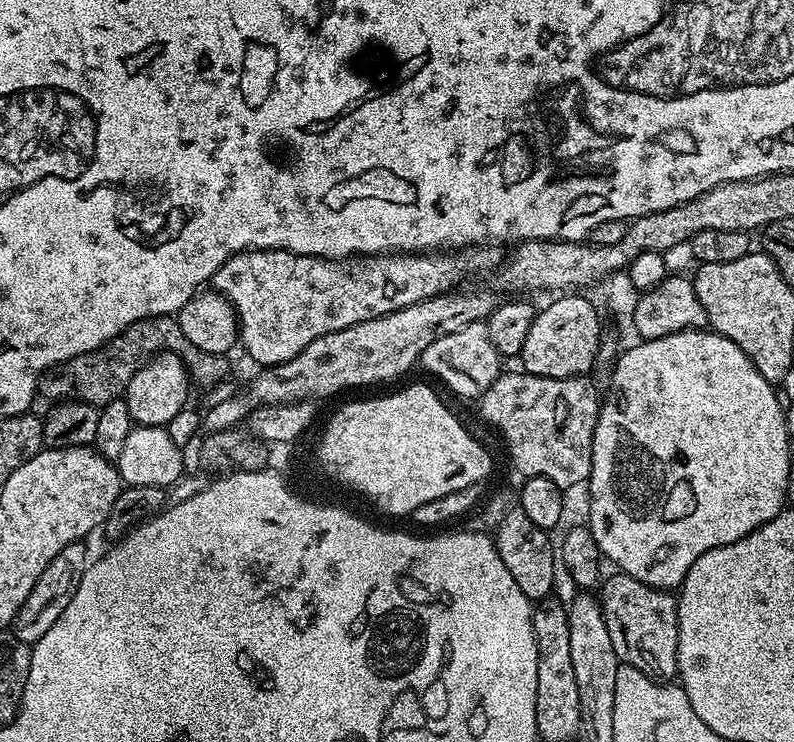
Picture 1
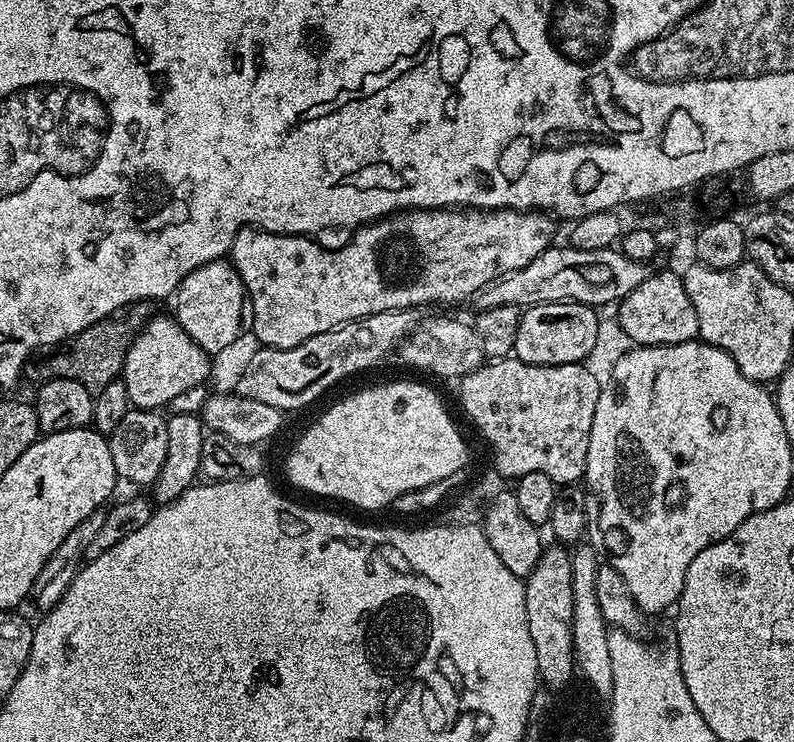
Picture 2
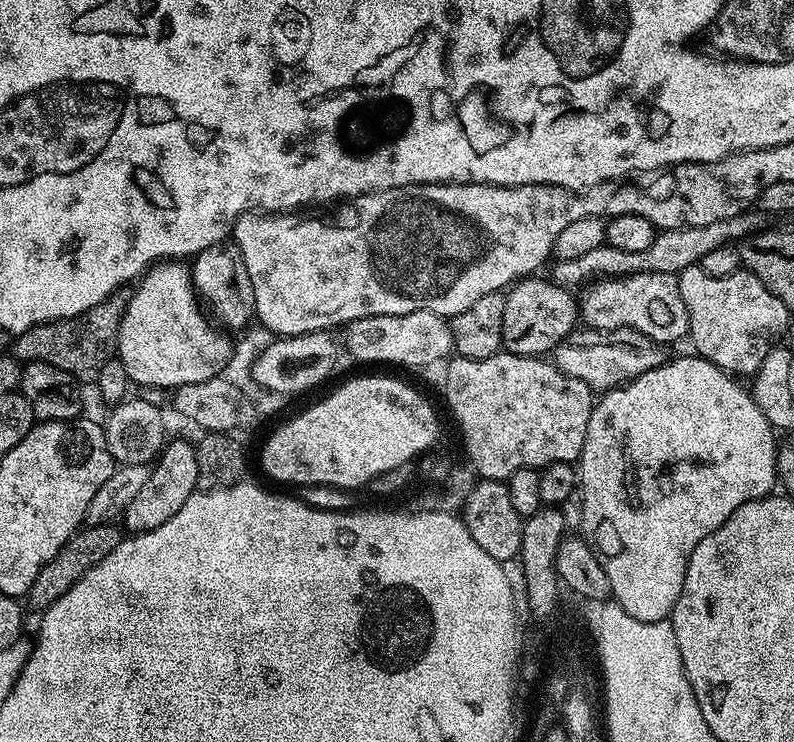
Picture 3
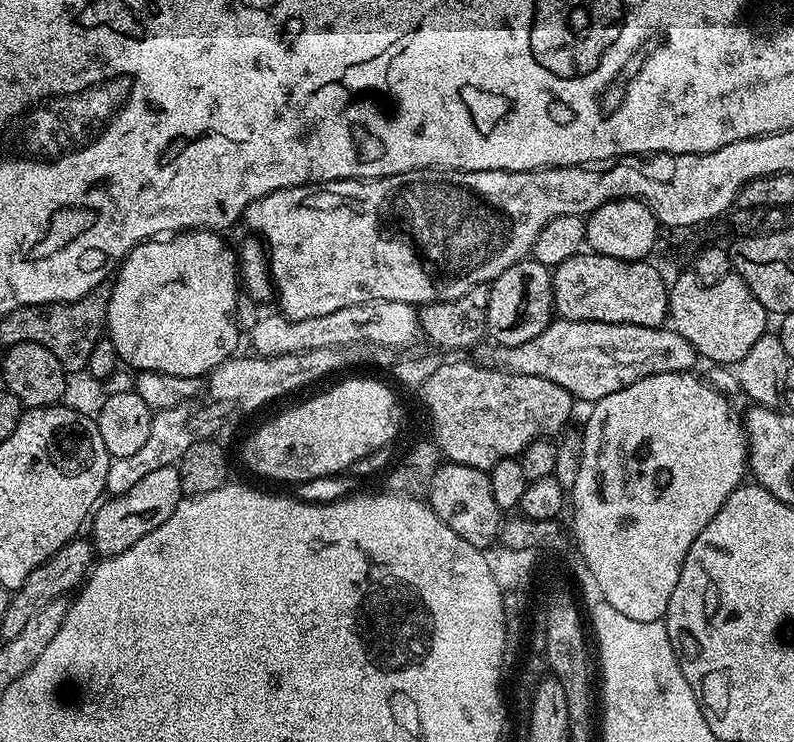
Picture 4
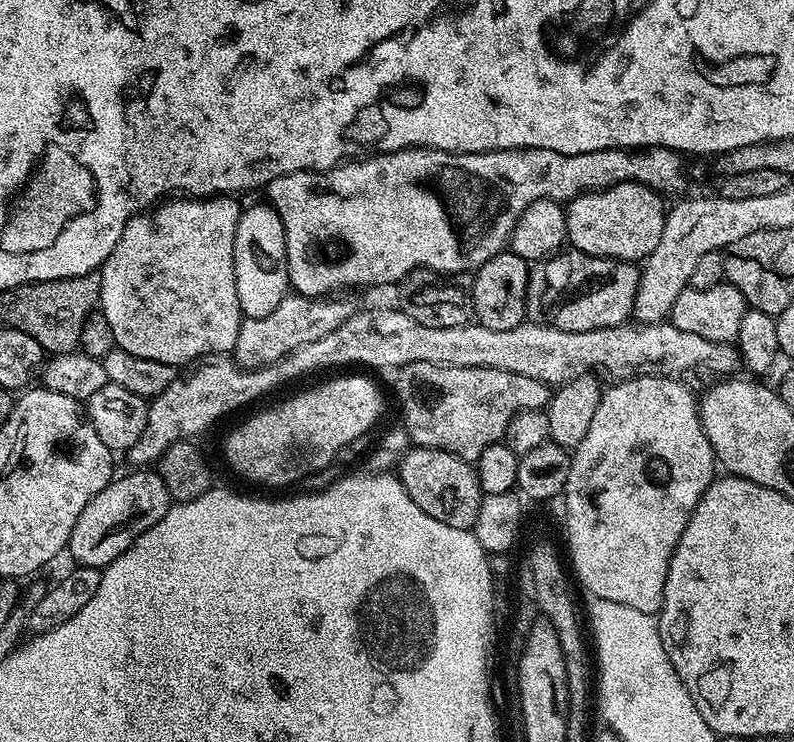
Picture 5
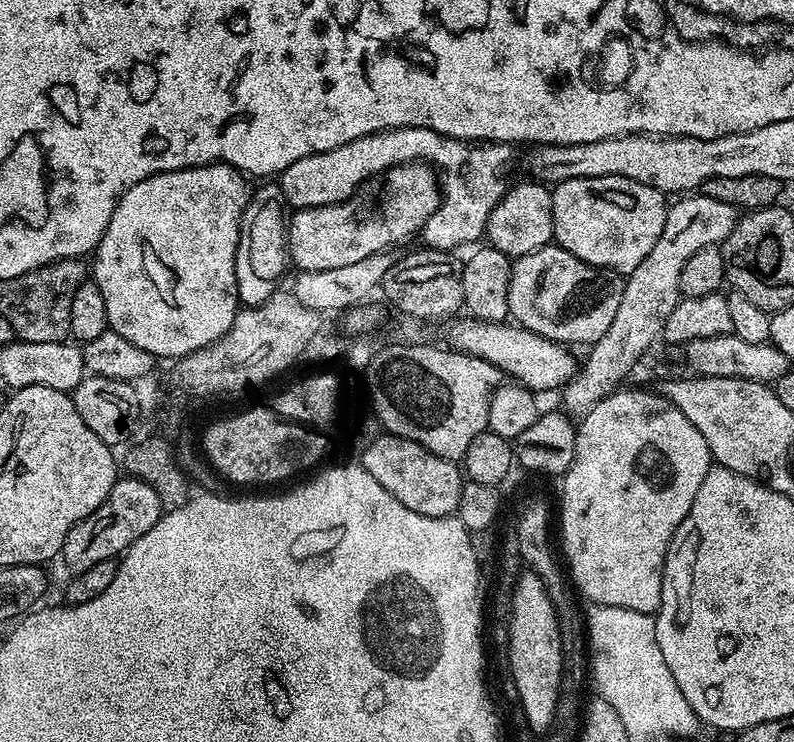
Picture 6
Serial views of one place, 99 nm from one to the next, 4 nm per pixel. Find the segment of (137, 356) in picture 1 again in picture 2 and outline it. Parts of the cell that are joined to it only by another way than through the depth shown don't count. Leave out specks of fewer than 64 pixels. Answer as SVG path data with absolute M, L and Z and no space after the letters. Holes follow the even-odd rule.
M141 302L129 307L123 314L109 316L106 320L99 320L94 326L73 336L67 341L45 364L40 364L36 372L44 380L54 378L70 378L74 382L82 382L89 390L105 388L112 380L117 379L124 371L126 354L137 332L150 319L149 305Z

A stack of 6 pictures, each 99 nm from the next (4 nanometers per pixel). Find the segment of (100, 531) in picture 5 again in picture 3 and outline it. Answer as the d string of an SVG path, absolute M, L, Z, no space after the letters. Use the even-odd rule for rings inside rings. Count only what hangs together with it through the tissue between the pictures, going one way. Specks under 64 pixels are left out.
M169 439L165 443L158 459L151 465L146 486L142 486L134 502L126 506L122 517L122 524L129 533L145 532L154 530L154 526L162 526L162 522L170 522L178 510L182 510L182 505L186 503L186 498L190 498L193 492L197 491L197 458L196 445L184 440Z

